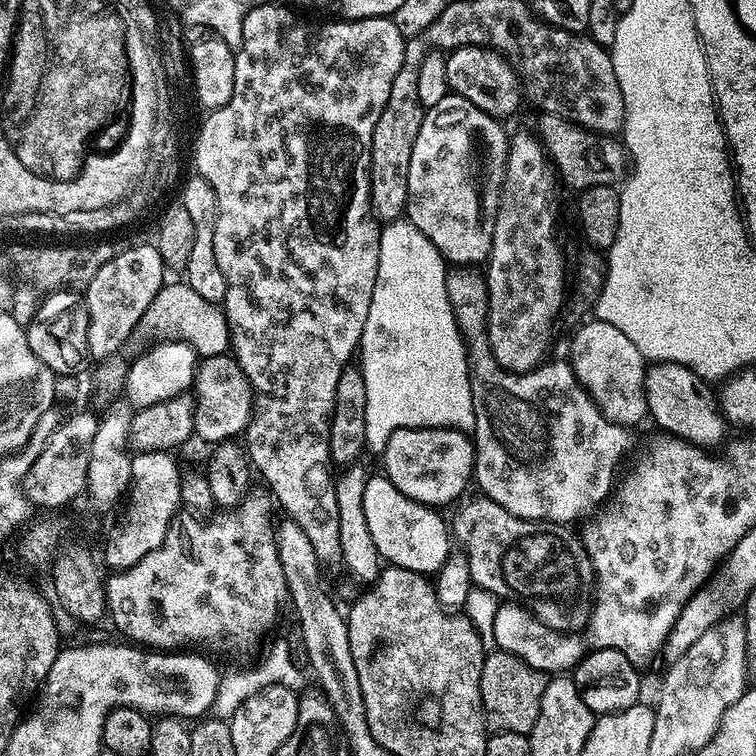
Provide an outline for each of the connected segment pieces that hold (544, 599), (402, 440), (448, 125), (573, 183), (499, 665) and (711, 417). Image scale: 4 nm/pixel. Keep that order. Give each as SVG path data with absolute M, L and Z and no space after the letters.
M476 494L473 500L465 499L459 505L460 509L453 514L452 520L450 516L450 532L456 540L460 543L458 546L459 551L464 553L469 562L469 574L472 576L471 583L477 588L484 588L490 595L496 597L501 602L511 602L519 604L527 612L530 612L534 619L542 622L542 626L546 626L554 632L561 634L580 634L580 631L589 627L592 610L594 607L594 573L592 571L592 560L588 556L588 551L584 548L583 539L579 535L576 536L571 531L573 530L569 525L556 524L553 520L527 520L526 518L518 518L514 514L510 514L502 506L493 504L489 501L488 497L483 494Z
M399 428L384 444L382 459L383 475L399 492L420 504L440 506L436 504L459 501L468 483L473 483L476 445L469 433L459 432L457 428Z
M449 94L446 95L442 98L442 102L438 102L438 106L430 106L429 108L426 109L424 117L422 118L422 124L421 124L421 129L418 130L418 136L414 141L414 148L411 151L411 159L410 159L410 170L409 170L409 192L408 192L408 204L407 204L407 209L406 209L406 219L411 222L414 226L418 226L418 230L422 230L422 234L426 234L426 238L430 238L430 242L433 244L434 247L436 247L436 251L440 253L441 256L444 257L445 261L449 265L452 266L480 266L487 261L488 255L490 254L490 250L492 249L492 234L489 228L489 225L486 223L486 216L484 220L484 208L482 205L480 205L480 184L476 179L479 178L480 176L480 156L476 151L479 150L479 148L485 148L486 151L488 152L500 152L500 154L507 153L508 150L508 142L509 142L509 137L506 135L504 136L504 132L502 129L500 129L500 126L502 126L501 121L499 119L496 119L492 117L488 113L484 113L482 110L477 108L477 106L474 106L473 102L468 102L466 98L460 97L458 95L453 95Z
M561 116L539 117L535 135L542 145L555 175L568 188L576 188L577 193L585 192L594 186L616 186L626 176L626 149L623 143L614 138L593 134L587 129L569 123Z
M492 650L485 655L480 679L480 693L484 707L484 719L493 733L531 733L534 722L538 722L538 710L542 706L542 694L550 676L539 668L531 668L523 660L508 652Z
M653 363L644 373L648 416L660 428L665 428L669 437L693 444L703 450L712 447L724 436L726 421L718 407L718 396L709 381L696 376L681 364Z

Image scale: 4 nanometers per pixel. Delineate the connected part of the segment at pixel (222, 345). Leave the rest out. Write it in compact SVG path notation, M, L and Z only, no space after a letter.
M186 282L179 283L165 283L146 310L143 327L165 328L169 337L190 344L197 357L225 355L230 348L230 329L223 307L214 302L206 302L206 298L201 298Z

